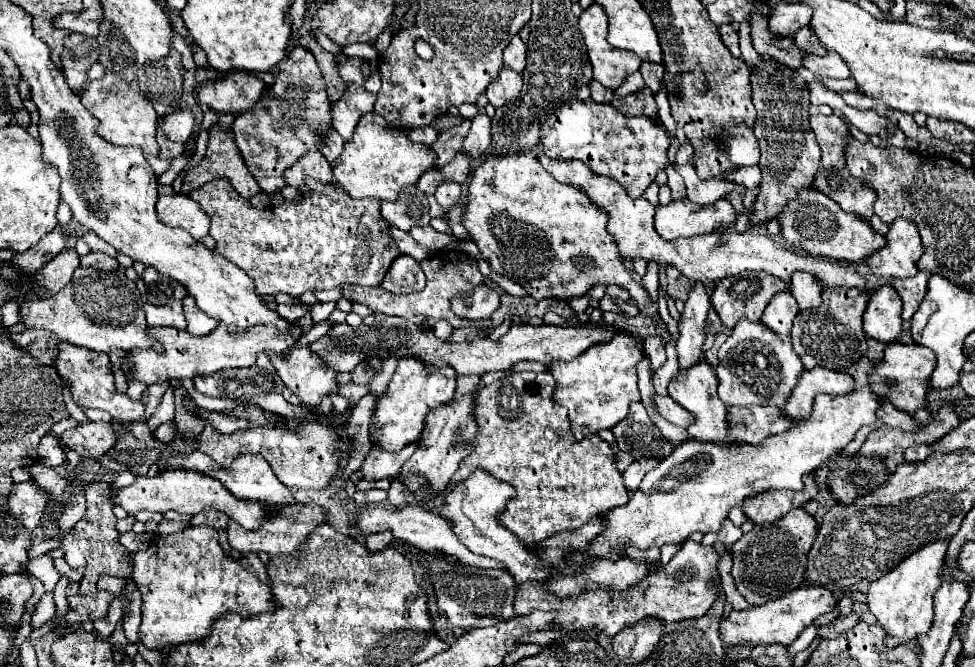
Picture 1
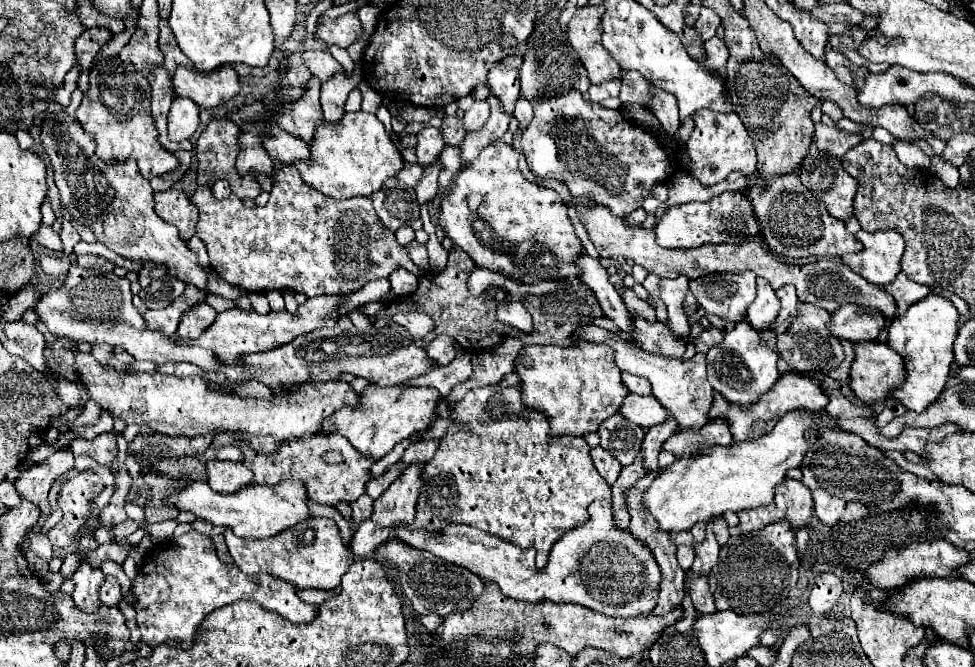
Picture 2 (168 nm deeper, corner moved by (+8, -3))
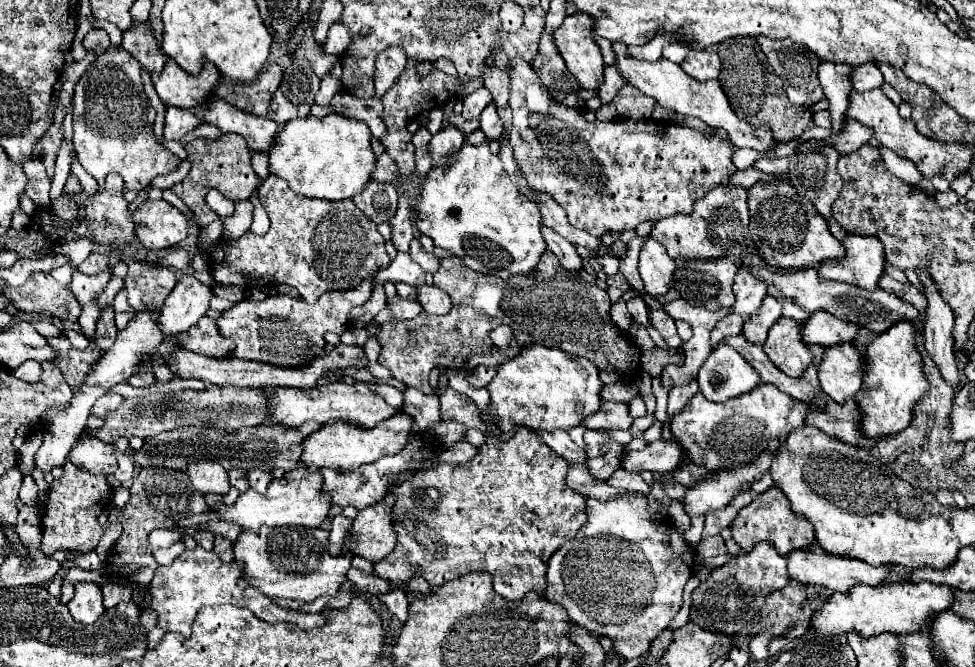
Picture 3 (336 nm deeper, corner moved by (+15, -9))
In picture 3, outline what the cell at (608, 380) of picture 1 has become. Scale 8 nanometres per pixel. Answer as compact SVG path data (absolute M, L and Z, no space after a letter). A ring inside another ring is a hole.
M538 344L522 346L522 350L498 366L496 376L486 386L490 392L488 414L500 418L498 428L510 432L514 426L526 426L530 430L570 430L588 414L600 410L600 388L598 368L578 356L570 356L556 348L546 348Z

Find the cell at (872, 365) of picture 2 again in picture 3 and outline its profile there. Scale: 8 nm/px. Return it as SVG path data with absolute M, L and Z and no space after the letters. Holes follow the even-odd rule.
M836 344L824 350L824 358L818 366L818 380L822 392L834 402L842 404L860 390L864 358L852 344Z

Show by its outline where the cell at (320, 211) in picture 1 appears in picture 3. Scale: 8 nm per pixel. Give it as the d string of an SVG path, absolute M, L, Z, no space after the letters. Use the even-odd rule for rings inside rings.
M272 174L260 184L258 198L270 218L270 230L262 236L246 232L238 240L218 240L210 252L216 282L240 288L278 282L294 286L306 302L316 302L320 294L350 290L368 278L372 270L390 264L376 224L352 200L324 202L322 198L306 198Z

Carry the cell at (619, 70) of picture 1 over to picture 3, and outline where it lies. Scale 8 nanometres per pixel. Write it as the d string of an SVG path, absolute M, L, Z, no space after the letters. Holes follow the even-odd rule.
M576 12L566 16L562 26L554 32L554 44L582 88L600 86L604 80L604 60L594 40L592 18L588 18L588 14Z

